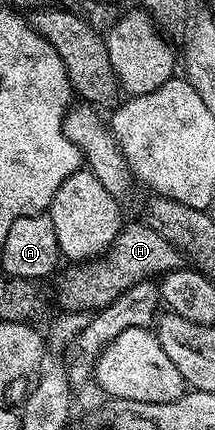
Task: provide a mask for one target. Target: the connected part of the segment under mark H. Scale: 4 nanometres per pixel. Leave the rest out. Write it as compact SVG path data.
M142 221L128 222L108 250L98 258L62 268L63 276L62 271L58 276L59 299L67 306L64 308L71 313L102 311L104 307L117 301L117 297L121 297L121 293L125 293L125 289L129 289L135 283L162 277L167 272L176 271L178 267L184 266L184 263L183 252L178 251L169 241L165 241L161 233L149 229L149 225Z

